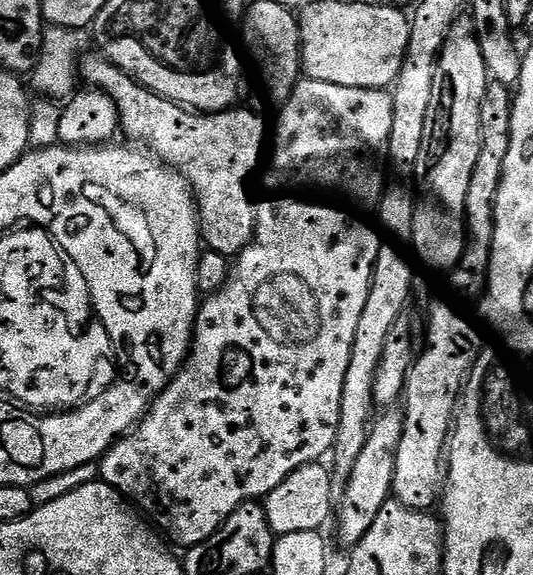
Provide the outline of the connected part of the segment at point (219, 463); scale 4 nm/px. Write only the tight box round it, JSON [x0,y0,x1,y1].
[100,78,392,550]

